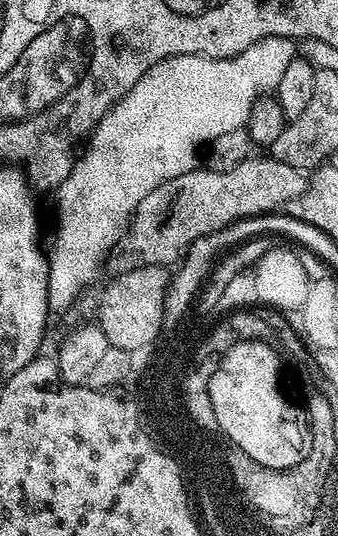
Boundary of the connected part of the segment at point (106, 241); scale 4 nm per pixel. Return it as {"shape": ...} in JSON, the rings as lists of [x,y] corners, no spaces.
{"shape":[[[264,37],[255,43],[251,43],[251,47],[247,47],[241,53],[234,54],[233,57],[205,57],[201,53],[184,53],[178,57],[167,57],[152,65],[139,81],[106,111],[84,142],[79,156],[74,160],[71,171],[67,175],[67,179],[63,179],[63,183],[58,185],[55,190],[55,196],[57,196],[57,238],[54,239],[53,246],[50,249],[48,246],[47,249],[47,260],[49,262],[47,299],[49,300],[50,310],[65,309],[80,295],[85,281],[92,279],[93,272],[96,271],[97,264],[101,261],[101,256],[106,253],[107,249],[112,247],[117,236],[119,236],[118,239],[122,236],[127,225],[127,219],[132,218],[137,202],[145,194],[162,185],[167,179],[175,179],[187,171],[198,168],[199,154],[202,152],[203,147],[208,146],[209,142],[215,139],[215,135],[223,135],[226,131],[244,129],[248,126],[251,107],[256,103],[258,97],[276,90],[283,71],[287,71],[287,63],[293,57],[298,56],[299,49],[297,49],[297,45],[298,42],[292,37]]]}

